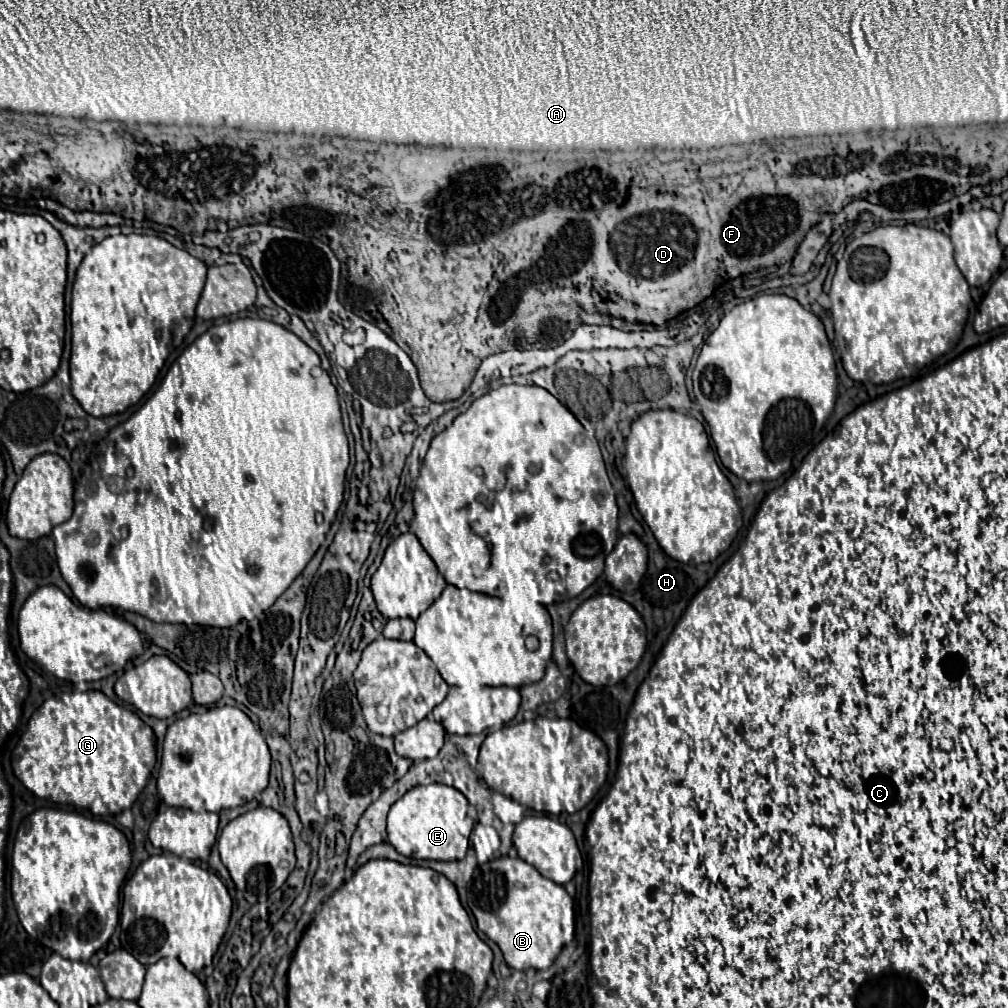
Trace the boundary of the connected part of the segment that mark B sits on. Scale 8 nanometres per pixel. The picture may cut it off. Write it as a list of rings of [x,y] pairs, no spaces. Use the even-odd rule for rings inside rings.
[[[500,857],[492,859],[484,865],[478,865],[474,871],[472,881],[468,883],[468,907],[472,915],[476,917],[476,925],[480,931],[484,931],[504,953],[506,963],[512,969],[526,971],[526,969],[538,969],[544,971],[548,969],[554,959],[560,955],[560,951],[569,945],[575,937],[576,925],[572,923],[575,915],[572,907],[572,897],[567,893],[565,887],[546,879],[544,875],[538,873],[536,867],[522,859],[510,859],[510,857]]]

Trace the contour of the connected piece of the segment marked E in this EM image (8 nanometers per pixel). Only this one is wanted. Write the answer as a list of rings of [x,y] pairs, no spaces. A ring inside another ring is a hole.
[[[418,785],[400,797],[387,816],[387,842],[404,857],[460,861],[468,851],[470,833],[477,820],[477,811],[466,797],[448,785]]]

